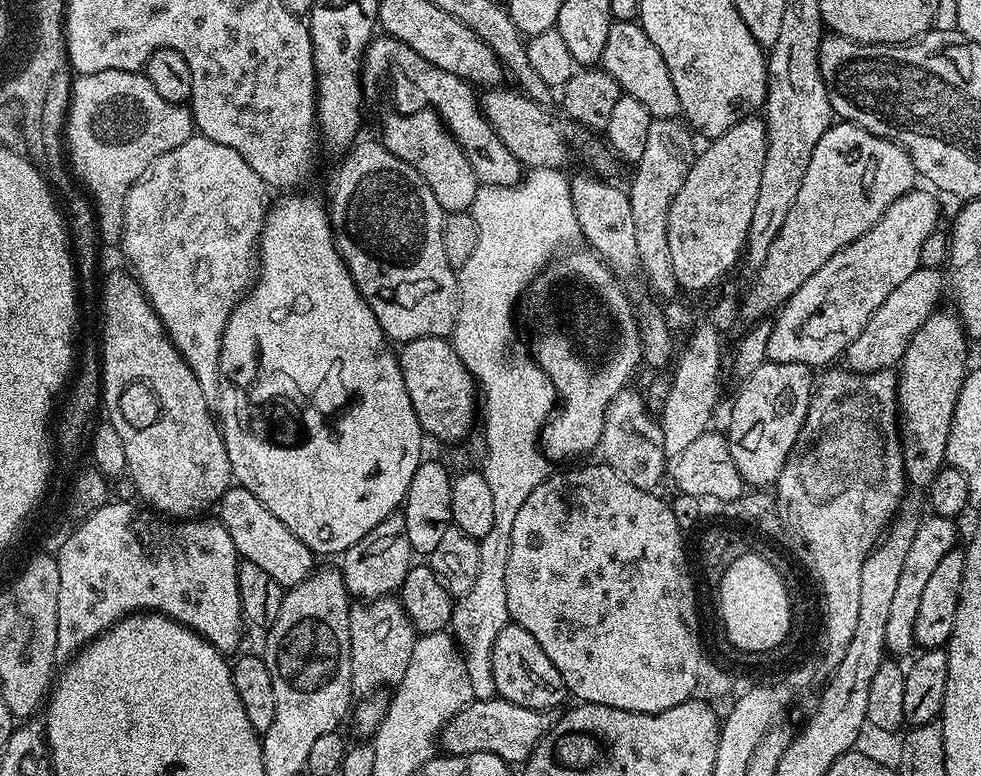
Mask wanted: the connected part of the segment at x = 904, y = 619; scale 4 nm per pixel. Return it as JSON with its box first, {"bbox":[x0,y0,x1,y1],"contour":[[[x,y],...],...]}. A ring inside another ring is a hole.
{"bbox":[884,515,957,658],"contour":[[[925,515],[914,534],[914,542],[910,542],[910,554],[906,554],[906,566],[902,566],[902,574],[898,578],[898,591],[890,601],[890,619],[886,622],[884,635],[885,649],[893,657],[901,658],[900,656],[906,655],[911,648],[914,648],[912,627],[914,618],[918,618],[918,601],[922,599],[922,590],[926,587],[930,574],[934,574],[938,562],[942,562],[942,558],[946,558],[946,554],[957,547],[956,523],[957,521],[950,517]]]}

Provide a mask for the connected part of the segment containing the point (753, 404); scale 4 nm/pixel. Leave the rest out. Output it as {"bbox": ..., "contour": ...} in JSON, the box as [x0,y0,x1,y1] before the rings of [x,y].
{"bbox":[726,362,814,485],"contour":[[[766,362],[758,366],[754,374],[743,377],[741,384],[744,385],[728,416],[726,435],[730,458],[734,458],[734,466],[738,466],[738,474],[742,474],[745,485],[775,485],[806,418],[814,387],[812,372],[809,365],[798,362]]]}

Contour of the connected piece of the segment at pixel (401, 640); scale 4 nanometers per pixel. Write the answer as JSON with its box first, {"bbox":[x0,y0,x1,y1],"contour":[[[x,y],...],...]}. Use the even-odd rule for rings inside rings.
{"bbox":[350,596,418,698],"contour":[[[382,596],[356,607],[350,611],[352,691],[357,697],[367,698],[400,683],[402,674],[406,674],[406,662],[410,662],[418,633],[399,599],[392,596]]]}

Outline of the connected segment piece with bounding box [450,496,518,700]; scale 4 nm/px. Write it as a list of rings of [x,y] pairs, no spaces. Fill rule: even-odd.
[[[500,496],[494,497],[494,526],[490,534],[480,541],[478,550],[478,579],[468,596],[461,596],[452,605],[450,631],[460,645],[460,653],[466,662],[466,674],[470,674],[470,690],[477,700],[491,700],[496,696],[492,651],[499,632],[510,622],[506,606],[506,562],[510,558],[510,530],[514,530],[514,514],[518,510],[500,512]]]

